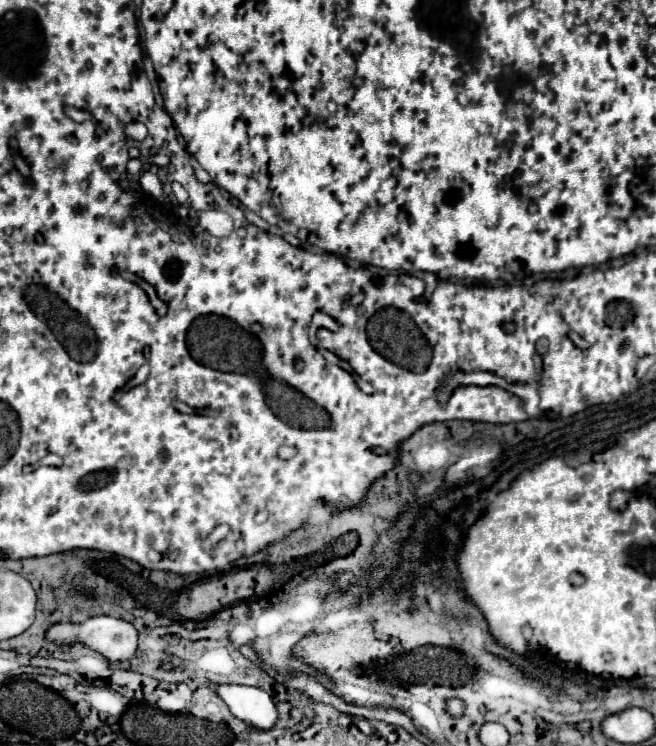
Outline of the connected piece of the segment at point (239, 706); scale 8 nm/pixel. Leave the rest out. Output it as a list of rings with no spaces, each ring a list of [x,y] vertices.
[[[225,684],[225,686],[215,686],[217,694],[225,700],[229,710],[249,722],[255,728],[267,730],[275,724],[277,720],[277,708],[273,704],[273,698],[255,686],[237,686],[237,684]]]

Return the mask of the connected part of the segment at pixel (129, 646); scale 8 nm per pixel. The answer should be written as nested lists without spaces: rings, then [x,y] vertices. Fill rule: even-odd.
[[[95,616],[85,624],[55,624],[47,638],[57,644],[83,642],[109,660],[129,660],[137,650],[137,630],[113,616]]]

